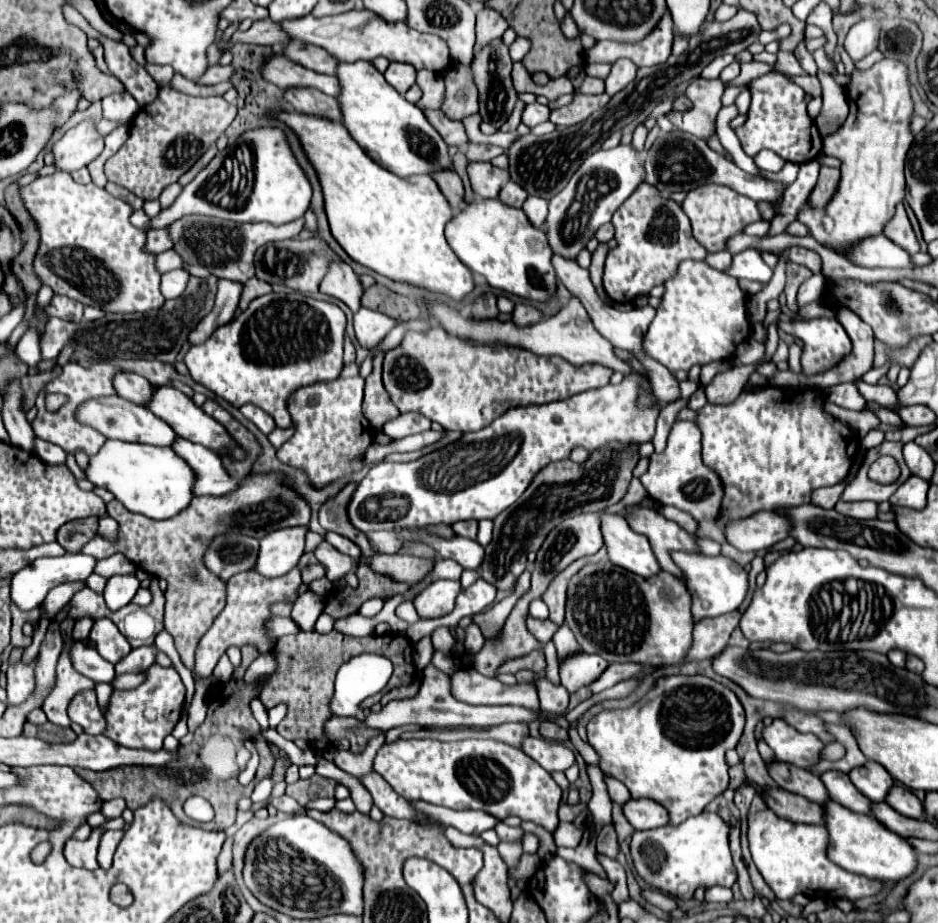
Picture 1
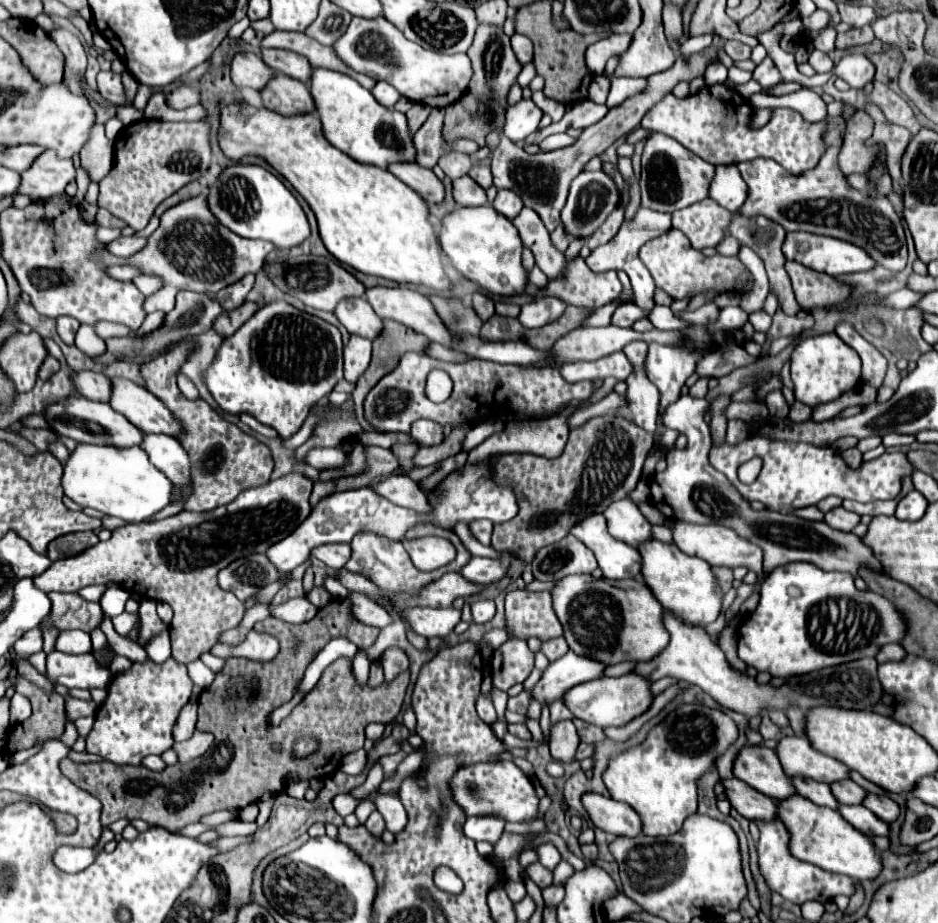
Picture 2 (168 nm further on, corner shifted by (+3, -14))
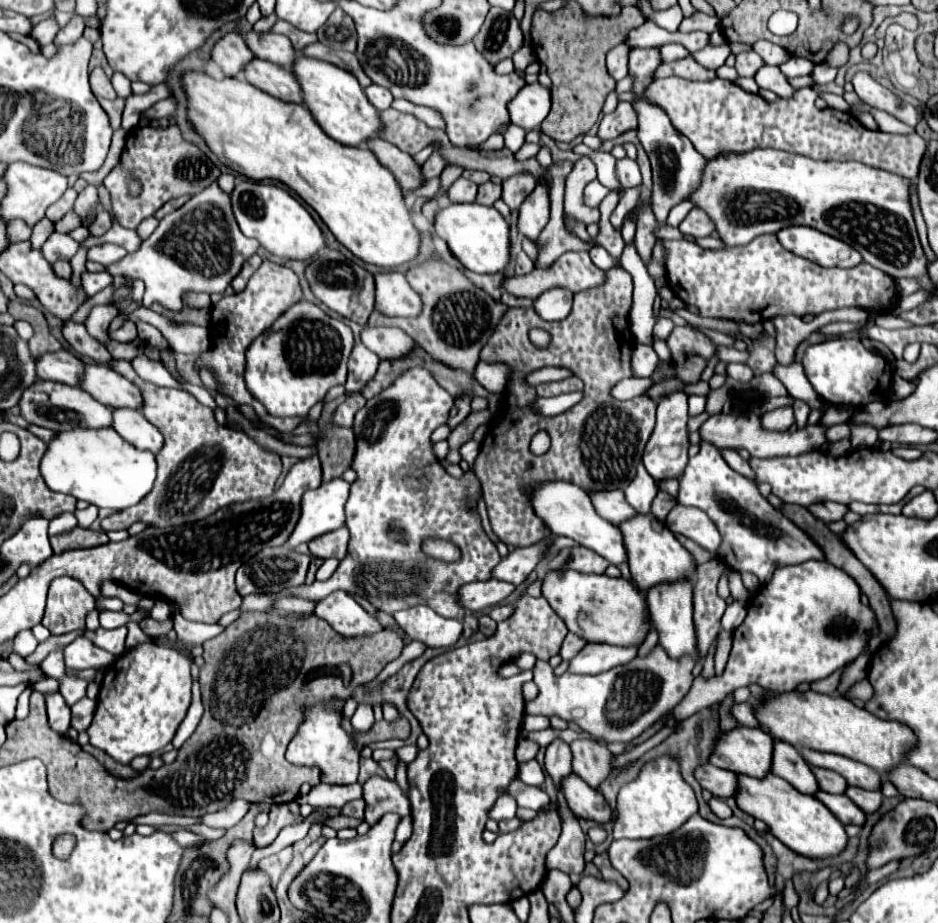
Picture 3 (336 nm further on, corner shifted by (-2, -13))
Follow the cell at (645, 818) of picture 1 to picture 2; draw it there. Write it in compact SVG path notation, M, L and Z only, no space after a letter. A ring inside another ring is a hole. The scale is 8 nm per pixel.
M584 793L582 805L584 805L590 821L594 823L594 827L598 827L606 833L636 837L642 831L640 817L626 803L618 803L614 799L598 795L598 793Z

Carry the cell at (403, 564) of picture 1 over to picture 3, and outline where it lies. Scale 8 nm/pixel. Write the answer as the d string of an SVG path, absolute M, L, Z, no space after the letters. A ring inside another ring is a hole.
M495 578L483 582L469 582L457 590L457 602L467 612L477 612L501 604L513 590L513 584Z

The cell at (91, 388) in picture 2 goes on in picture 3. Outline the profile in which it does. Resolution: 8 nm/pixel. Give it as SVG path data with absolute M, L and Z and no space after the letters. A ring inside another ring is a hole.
M67 350L51 352L41 356L37 362L37 378L39 380L53 380L69 386L79 386L85 374L85 362Z

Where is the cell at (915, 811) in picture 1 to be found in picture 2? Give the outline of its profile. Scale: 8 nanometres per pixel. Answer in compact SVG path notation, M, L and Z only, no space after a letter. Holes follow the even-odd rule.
M868 793L864 797L864 803L862 803L866 809L870 809L878 819L886 821L886 823L892 823L898 815L900 815L900 807L886 795L876 795L876 793Z

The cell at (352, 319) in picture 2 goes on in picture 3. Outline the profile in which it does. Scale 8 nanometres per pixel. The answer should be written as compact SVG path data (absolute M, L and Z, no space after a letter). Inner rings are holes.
M365 326L361 332L361 340L379 358L397 358L397 354L405 354L405 350L409 350L409 346L413 346L413 338L409 338L401 328Z

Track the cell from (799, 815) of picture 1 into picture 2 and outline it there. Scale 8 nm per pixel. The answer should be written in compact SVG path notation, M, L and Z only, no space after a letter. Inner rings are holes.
M732 777L732 779L720 779L724 785L726 799L730 805L744 815L746 819L776 819L776 805L772 799L762 795L760 791L748 787L744 781Z

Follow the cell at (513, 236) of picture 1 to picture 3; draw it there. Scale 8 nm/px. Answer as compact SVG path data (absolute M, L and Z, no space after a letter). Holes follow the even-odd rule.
M449 204L435 216L435 234L443 238L453 256L471 272L477 274L505 274L511 262L509 222L493 208L473 204Z

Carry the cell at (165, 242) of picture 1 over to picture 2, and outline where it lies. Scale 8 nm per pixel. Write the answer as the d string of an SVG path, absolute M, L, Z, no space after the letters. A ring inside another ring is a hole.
M110 267L108 275L112 275L112 279L122 279L122 281L130 281L132 277L138 275L136 269L132 267Z

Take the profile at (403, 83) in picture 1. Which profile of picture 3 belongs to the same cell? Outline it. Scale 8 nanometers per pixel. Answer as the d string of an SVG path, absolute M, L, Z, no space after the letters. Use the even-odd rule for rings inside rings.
M371 84L369 88L365 88L365 94L367 94L369 102L373 102L373 106L377 106L377 110L387 110L393 102L393 96L389 94L389 90L379 84Z

